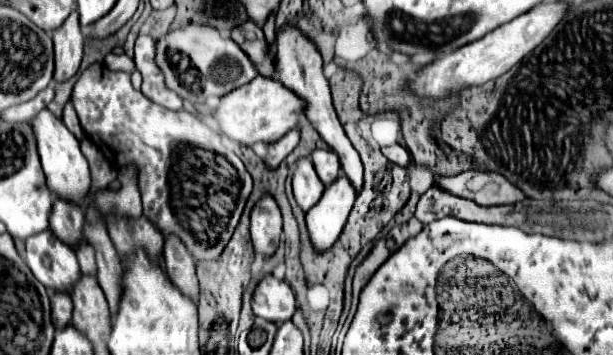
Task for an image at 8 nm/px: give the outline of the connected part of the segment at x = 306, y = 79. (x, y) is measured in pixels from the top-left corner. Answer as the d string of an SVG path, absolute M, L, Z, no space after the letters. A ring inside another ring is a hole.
M283 25L279 29L277 35L277 45L275 45L275 73L279 77L279 81L293 89L299 97L303 97L307 101L307 109L305 115L311 123L315 123L315 129L319 131L319 135L325 139L325 143L339 155L343 173L351 179L351 183L355 185L355 189L359 191L363 185L363 165L359 159L359 153L353 149L351 141L347 139L337 113L333 109L331 103L331 91L329 91L329 83L323 75L323 59L319 49L315 49L313 41L307 41L307 37L303 37L303 33L299 33L299 29L295 29L295 25Z

